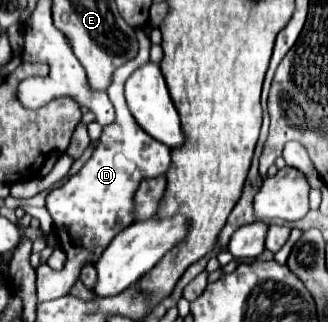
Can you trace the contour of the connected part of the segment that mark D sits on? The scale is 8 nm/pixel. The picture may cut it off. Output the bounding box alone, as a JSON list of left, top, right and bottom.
[37,30,171,302]

